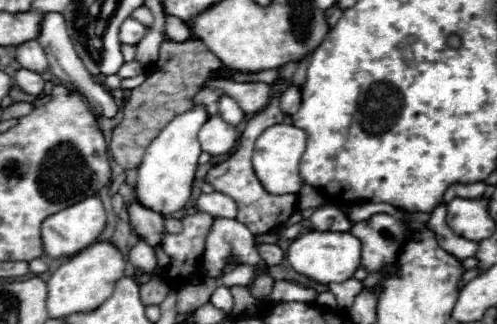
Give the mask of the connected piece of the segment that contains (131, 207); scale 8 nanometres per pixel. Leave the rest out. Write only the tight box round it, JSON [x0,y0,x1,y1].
[118,183,164,247]

